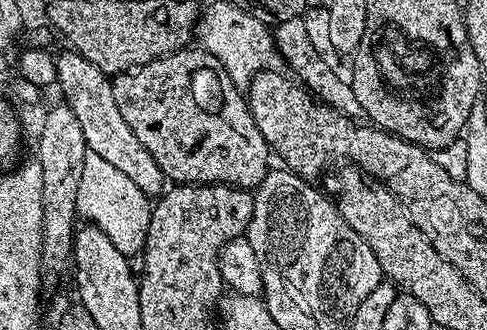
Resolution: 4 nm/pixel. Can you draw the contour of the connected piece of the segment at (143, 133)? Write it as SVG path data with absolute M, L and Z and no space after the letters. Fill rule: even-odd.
M203 48L175 50L148 64L115 74L112 81L116 108L120 108L124 124L128 124L136 140L148 148L152 160L156 160L171 183L238 186L253 191L270 173L272 151L252 116L243 91L234 85L217 58Z

